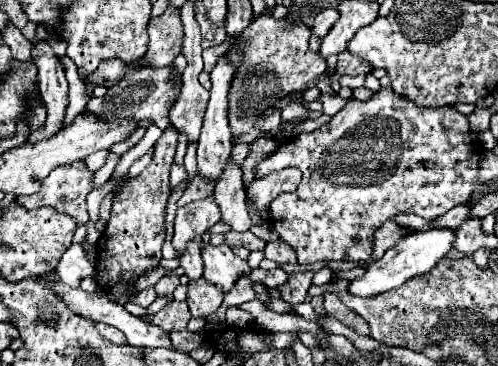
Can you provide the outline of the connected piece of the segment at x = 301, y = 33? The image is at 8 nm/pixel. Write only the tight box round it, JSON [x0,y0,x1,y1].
[228,14,328,134]

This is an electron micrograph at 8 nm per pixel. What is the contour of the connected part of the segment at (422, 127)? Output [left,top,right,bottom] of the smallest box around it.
[256,86,482,264]

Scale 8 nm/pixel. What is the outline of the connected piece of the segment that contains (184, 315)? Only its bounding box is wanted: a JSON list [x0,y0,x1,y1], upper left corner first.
[152,301,191,332]

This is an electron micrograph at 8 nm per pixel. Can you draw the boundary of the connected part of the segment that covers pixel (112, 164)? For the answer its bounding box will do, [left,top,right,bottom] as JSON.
[93,152,120,189]

